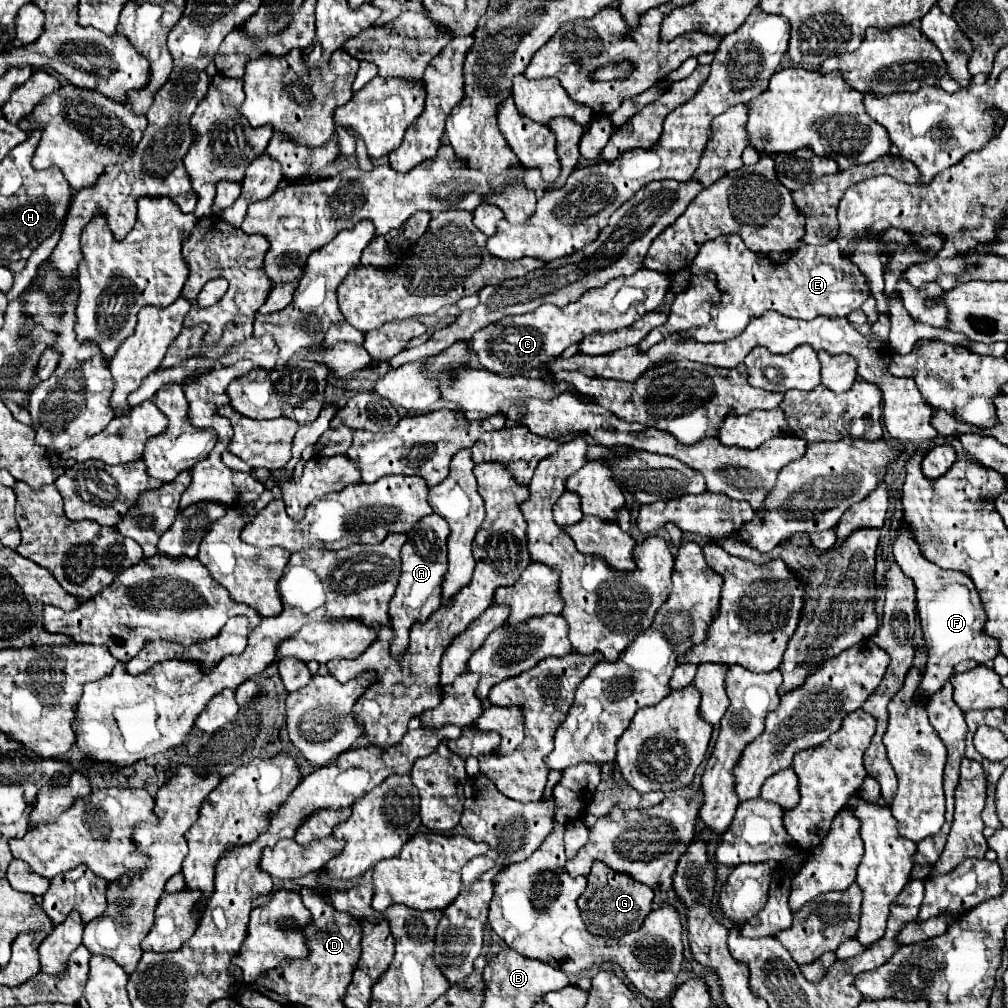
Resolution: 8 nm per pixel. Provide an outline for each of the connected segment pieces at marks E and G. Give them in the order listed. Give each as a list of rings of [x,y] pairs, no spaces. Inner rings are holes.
[[[737,234],[715,238],[715,242],[707,242],[707,246],[699,250],[691,264],[691,272],[695,276],[713,272],[721,292],[721,302],[715,306],[711,322],[681,334],[683,338],[697,342],[721,342],[735,338],[745,330],[749,320],[759,318],[765,310],[775,310],[799,320],[811,320],[817,316],[835,318],[859,310],[871,296],[869,280],[857,264],[841,256],[835,240],[823,246],[803,244],[785,262],[771,262],[771,258],[751,254]]]
[[[595,862],[591,874],[587,876],[587,888],[579,896],[577,906],[591,934],[609,940],[619,940],[621,936],[641,928],[643,918],[651,912],[651,902],[653,902],[653,890],[649,886],[643,886],[641,882],[633,880],[629,874],[611,870],[603,862]]]

